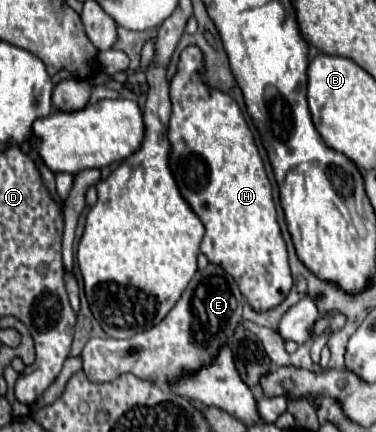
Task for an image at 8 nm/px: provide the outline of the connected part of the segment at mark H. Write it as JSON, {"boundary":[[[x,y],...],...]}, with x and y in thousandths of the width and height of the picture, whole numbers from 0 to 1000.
{"boundary":[[[497,109],[481,118],[476,164],[455,188],[455,238],[460,262],[449,280],[449,326],[455,326],[455,396],[471,414],[471,428],[545,521],[545,549],[535,558],[535,586],[556,609],[593,618],[630,655],[646,692],[668,706],[673,720],[699,725],[731,715],[758,697],[779,664],[779,641],[763,604],[763,572],[747,549],[747,530],[731,498],[731,475],[721,456],[721,424],[710,414],[699,373],[673,326],[673,308],[630,243],[630,234],[588,211],[551,211],[529,183],[540,155],[540,127],[524,109]]]}

